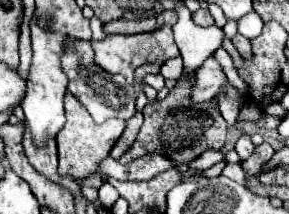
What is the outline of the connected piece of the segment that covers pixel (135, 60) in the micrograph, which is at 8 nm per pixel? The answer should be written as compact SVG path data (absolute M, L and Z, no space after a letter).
M166 25L154 33L142 33L142 35L106 35L108 39L92 41L94 49L94 61L108 73L120 73L128 79L128 83L134 83L134 69L142 63L152 61L168 61L172 57L178 57L176 43L172 43L172 29Z

